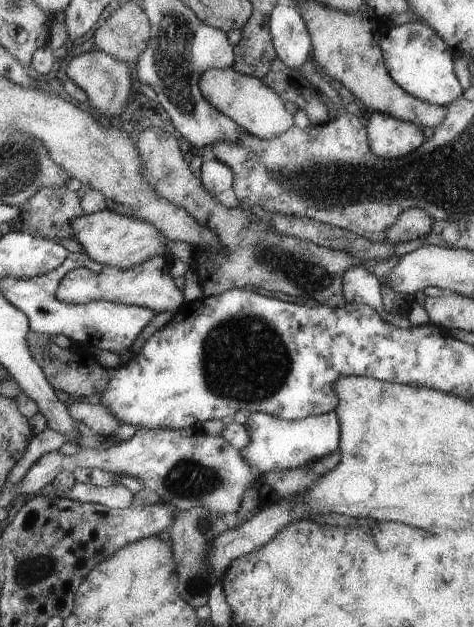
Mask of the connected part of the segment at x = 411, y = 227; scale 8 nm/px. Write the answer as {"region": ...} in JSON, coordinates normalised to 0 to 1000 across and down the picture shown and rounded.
{"region":[[[888,332],[854,335],[823,365],[814,368],[814,381],[831,389],[865,386],[895,380],[914,365],[916,351],[903,337]]]}

